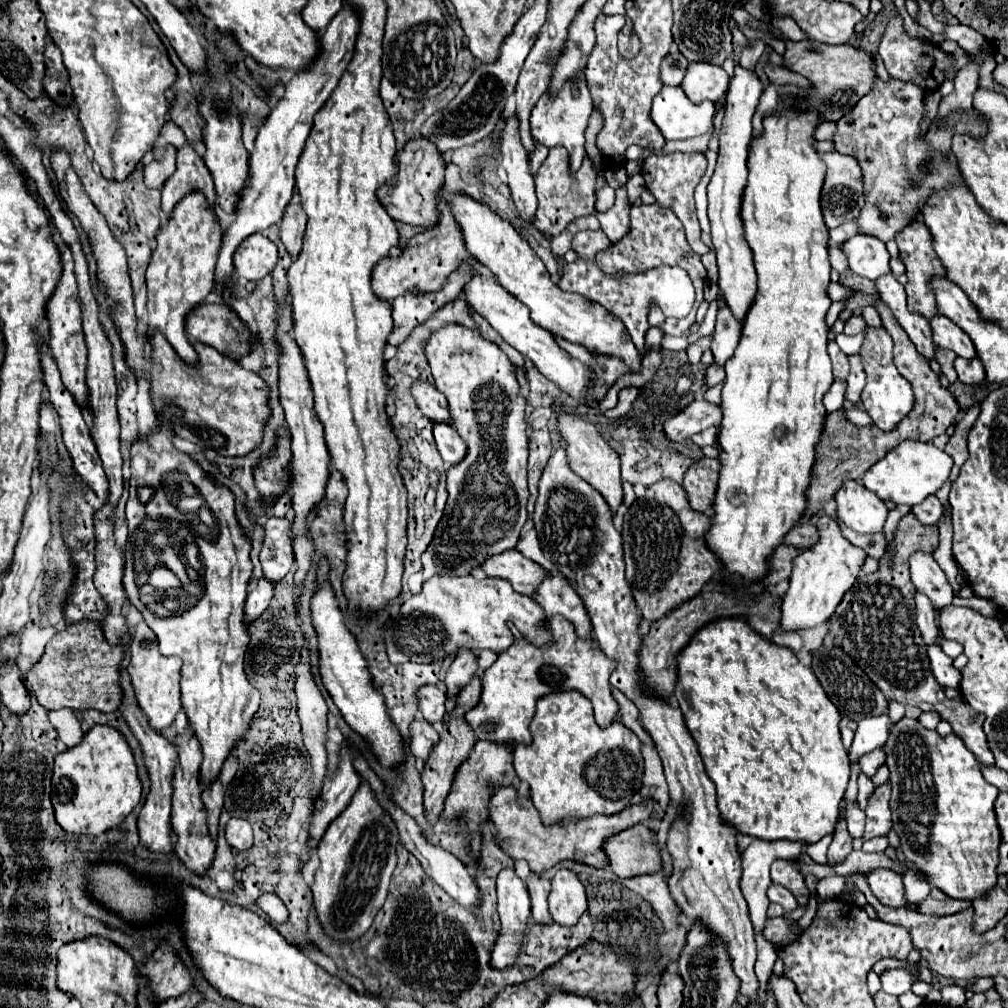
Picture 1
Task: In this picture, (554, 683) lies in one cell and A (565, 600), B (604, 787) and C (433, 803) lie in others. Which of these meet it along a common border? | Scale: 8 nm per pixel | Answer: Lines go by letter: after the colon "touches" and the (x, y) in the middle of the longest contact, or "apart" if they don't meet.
A: touches (573, 627)
B: touches (559, 692)
C: touches (472, 708)

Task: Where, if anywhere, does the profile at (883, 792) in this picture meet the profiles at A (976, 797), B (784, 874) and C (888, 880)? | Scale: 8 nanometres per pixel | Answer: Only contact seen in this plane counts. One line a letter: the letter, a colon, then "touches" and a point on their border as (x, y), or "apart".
A: touches (889, 804)
B: apart
C: apart

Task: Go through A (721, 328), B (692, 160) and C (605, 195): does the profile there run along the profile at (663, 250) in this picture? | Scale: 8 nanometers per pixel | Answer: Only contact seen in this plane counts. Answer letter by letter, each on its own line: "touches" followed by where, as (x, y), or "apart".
A: apart
B: touches (681, 225)
C: apart

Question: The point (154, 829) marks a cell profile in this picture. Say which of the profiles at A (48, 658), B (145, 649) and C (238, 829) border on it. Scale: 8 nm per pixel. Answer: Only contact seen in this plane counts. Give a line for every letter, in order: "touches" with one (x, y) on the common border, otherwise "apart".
A: touches (120, 677)
B: touches (135, 698)
C: apart

